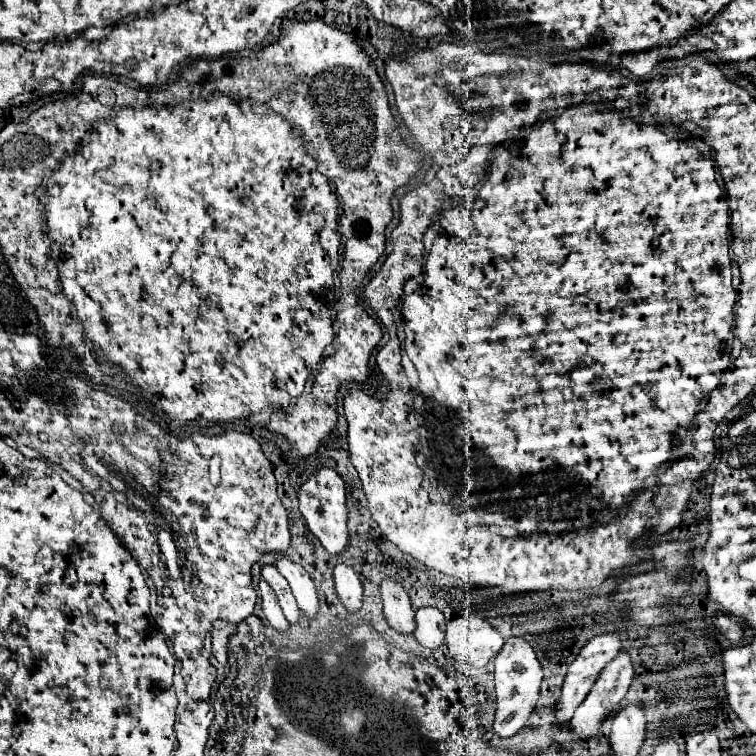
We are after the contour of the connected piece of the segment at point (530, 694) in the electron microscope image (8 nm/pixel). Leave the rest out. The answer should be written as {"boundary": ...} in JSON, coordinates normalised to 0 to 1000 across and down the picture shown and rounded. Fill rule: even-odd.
{"boundary":[[[692,843],[671,845],[665,861],[652,872],[652,877],[655,877],[655,914],[657,914],[657,940],[652,964],[660,975],[676,975],[689,962],[694,962],[702,940],[708,938],[718,888],[702,853]]]}

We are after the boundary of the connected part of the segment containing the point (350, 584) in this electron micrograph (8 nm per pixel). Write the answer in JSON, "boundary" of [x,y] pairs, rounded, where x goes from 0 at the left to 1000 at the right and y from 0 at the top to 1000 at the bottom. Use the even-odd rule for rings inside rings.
{"boundary":[[[446,745],[443,755],[443,779],[446,787],[451,790],[454,800],[462,808],[472,808],[478,803],[478,790],[480,790],[480,771],[475,766],[475,761],[470,758],[467,750],[462,750],[459,745]]]}

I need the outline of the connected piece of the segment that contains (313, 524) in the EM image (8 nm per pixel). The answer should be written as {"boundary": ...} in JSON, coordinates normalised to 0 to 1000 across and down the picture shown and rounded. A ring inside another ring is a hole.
{"boundary":[[[425,618],[417,628],[406,631],[406,636],[398,642],[396,652],[396,676],[401,684],[406,684],[406,697],[414,708],[422,710],[425,721],[435,731],[451,731],[456,721],[462,718],[462,702],[459,702],[459,671],[456,671],[456,636],[448,631],[446,623]]]}

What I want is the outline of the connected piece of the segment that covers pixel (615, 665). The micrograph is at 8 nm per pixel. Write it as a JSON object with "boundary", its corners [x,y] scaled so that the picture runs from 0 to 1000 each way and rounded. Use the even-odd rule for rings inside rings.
{"boundary":[[[827,858],[816,864],[816,869],[803,877],[803,882],[792,890],[787,906],[782,909],[774,927],[761,938],[758,951],[753,954],[755,964],[766,978],[776,978],[792,967],[795,951],[816,940],[819,927],[827,922],[837,898],[835,869]]]}

